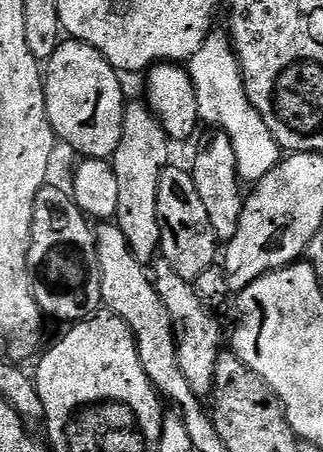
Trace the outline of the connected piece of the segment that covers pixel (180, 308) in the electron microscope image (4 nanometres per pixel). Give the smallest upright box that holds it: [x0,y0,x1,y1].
[152,259,224,395]

